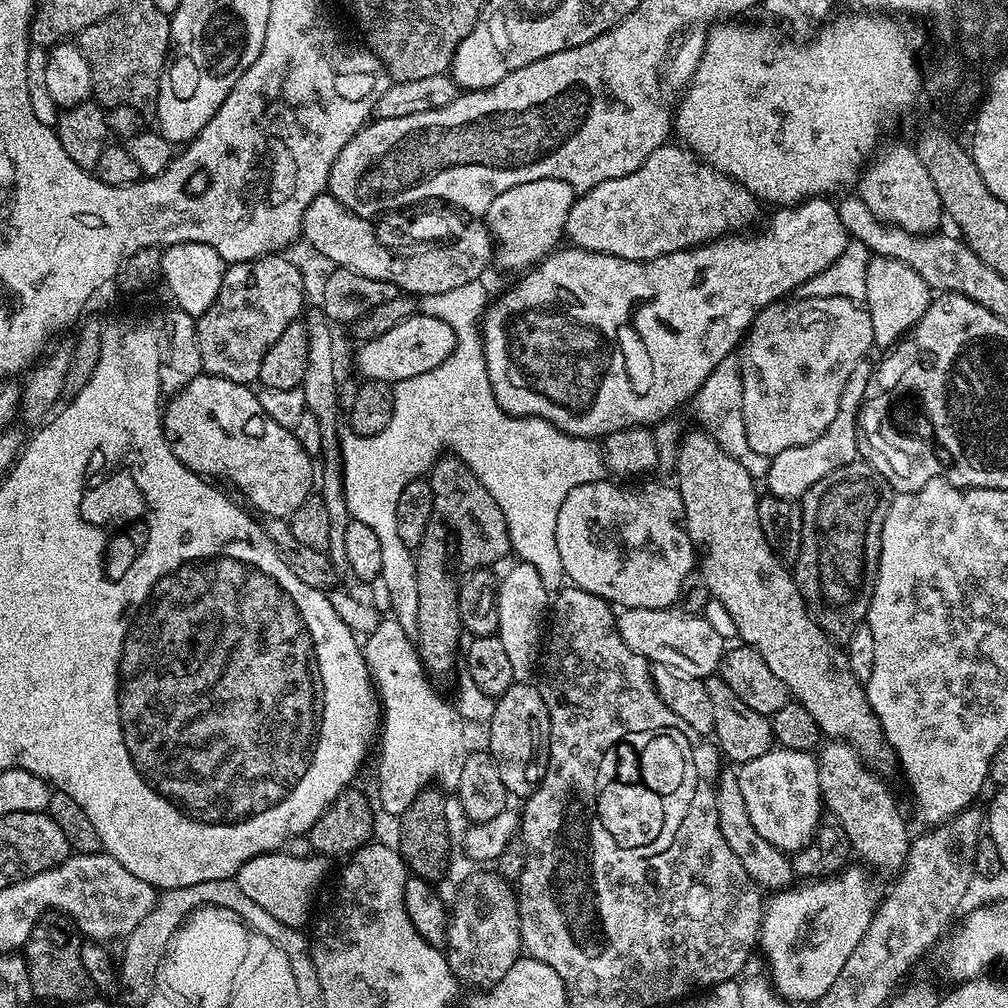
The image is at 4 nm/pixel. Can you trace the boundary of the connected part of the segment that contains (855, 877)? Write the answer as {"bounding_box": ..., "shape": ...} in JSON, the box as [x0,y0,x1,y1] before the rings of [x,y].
{"bounding_box":[758,866,878,1000],"shape":[[[849,866],[831,878],[816,878],[804,882],[801,888],[785,888],[767,901],[760,921],[758,948],[768,959],[772,987],[785,1000],[820,1000],[834,986],[834,978],[842,974],[846,958],[854,954],[854,946],[862,942],[872,925],[878,900],[872,897],[872,884],[865,869],[860,868]]]}

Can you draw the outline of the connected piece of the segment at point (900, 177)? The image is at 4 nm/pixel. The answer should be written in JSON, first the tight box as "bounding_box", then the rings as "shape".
{"bounding_box":[858,144,945,236],"shape":[[[886,144],[875,153],[858,181],[860,200],[866,202],[870,212],[884,224],[893,224],[919,236],[935,233],[945,214],[938,190],[932,188],[934,182],[930,179],[930,170],[922,166],[922,158],[918,158],[915,147]]]}

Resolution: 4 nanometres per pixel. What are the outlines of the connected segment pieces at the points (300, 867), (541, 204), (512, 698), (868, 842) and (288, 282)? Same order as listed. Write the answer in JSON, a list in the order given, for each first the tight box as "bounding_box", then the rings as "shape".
[{"bounding_box":[234,850,325,929],"shape":[[[283,850],[267,852],[258,858],[250,858],[250,862],[236,871],[234,879],[255,904],[266,910],[266,914],[278,918],[278,922],[286,926],[303,929],[308,920],[308,911],[312,908],[312,899],[324,880],[324,864],[325,857],[319,854],[294,858]]]},{"bounding_box":[486,178,577,270],"shape":[[[554,178],[522,182],[522,186],[506,190],[506,194],[498,194],[498,198],[490,202],[490,210],[486,213],[488,231],[496,243],[495,263],[500,263],[504,268],[520,268],[519,270],[527,270],[539,264],[561,243],[559,240],[564,236],[566,218],[577,195],[576,189],[564,180]]]},{"bounding_box":[486,682,550,798],"shape":[[[513,682],[502,695],[495,697],[495,702],[494,714],[486,725],[486,751],[508,793],[513,797],[527,798],[540,785],[548,769],[550,714],[539,687],[532,682]]]},{"bounding_box":[816,739,910,873],"shape":[[[838,739],[826,744],[819,749],[816,762],[823,807],[836,815],[833,817],[842,830],[846,830],[853,853],[861,856],[865,865],[873,864],[884,872],[899,873],[908,858],[910,835],[895,798],[851,744]]]},{"bounding_box":[196,254,304,385],"shape":[[[284,254],[227,265],[218,298],[196,321],[198,354],[202,354],[204,372],[230,382],[255,385],[260,379],[266,350],[278,342],[290,322],[301,319],[303,308],[304,276],[299,266],[291,264]]]}]

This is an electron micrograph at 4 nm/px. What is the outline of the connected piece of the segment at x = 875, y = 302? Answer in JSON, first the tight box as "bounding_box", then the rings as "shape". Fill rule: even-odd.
{"bounding_box":[866,256,934,349],"shape":[[[872,256],[868,262],[866,307],[872,323],[872,338],[877,349],[891,349],[915,328],[926,314],[934,292],[910,266],[885,256]]]}

